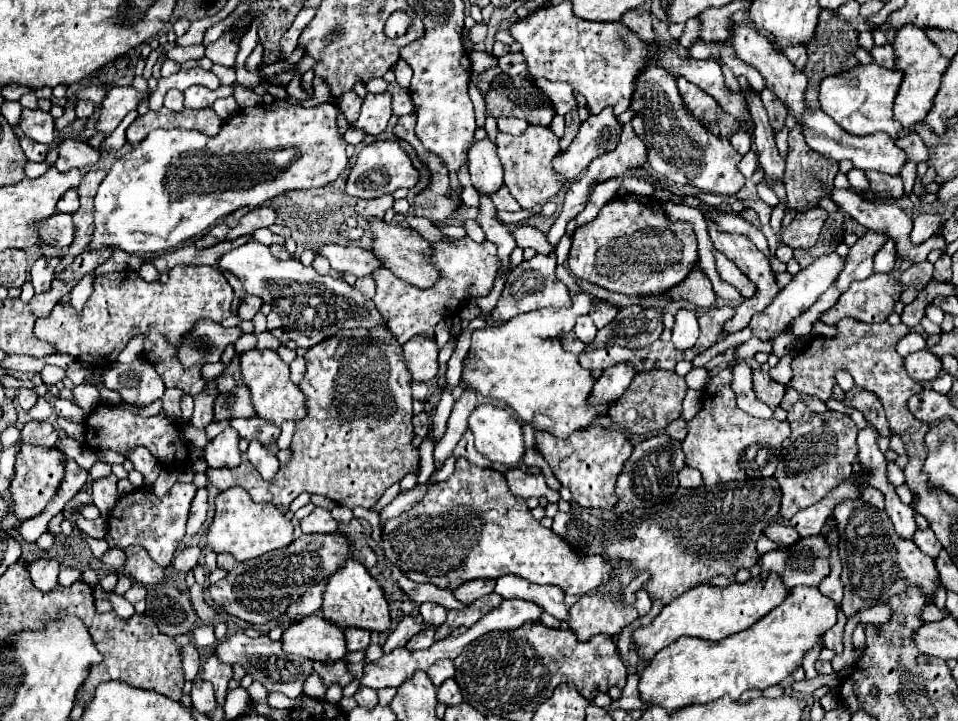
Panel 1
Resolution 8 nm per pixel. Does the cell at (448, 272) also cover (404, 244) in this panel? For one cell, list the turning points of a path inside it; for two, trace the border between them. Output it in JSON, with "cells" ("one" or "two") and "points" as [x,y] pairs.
{"cells":"two","points":[[421,288],[430,288],[439,279],[439,271],[436,269],[436,267],[434,267],[433,262],[429,260],[432,243]]}

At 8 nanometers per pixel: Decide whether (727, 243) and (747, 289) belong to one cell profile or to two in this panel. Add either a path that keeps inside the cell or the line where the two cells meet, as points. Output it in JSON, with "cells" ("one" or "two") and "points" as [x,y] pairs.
{"cells":"two","points":[[713,248],[725,254],[730,261],[735,262],[737,268],[740,268],[743,274],[756,286],[754,296],[746,299]]}

